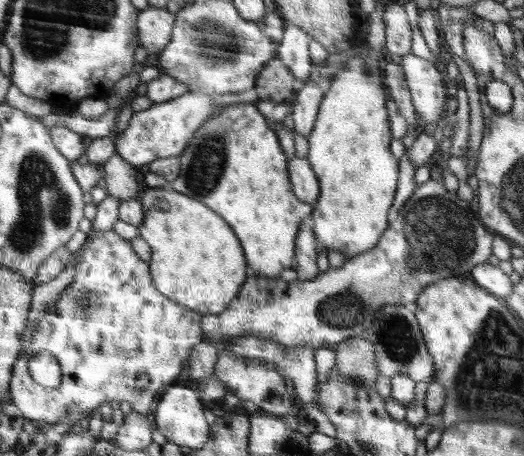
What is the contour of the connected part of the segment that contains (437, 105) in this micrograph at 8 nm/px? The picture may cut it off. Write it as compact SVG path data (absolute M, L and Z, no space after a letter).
M412 52L402 56L402 65L406 83L410 90L412 98L412 106L414 106L417 115L419 116L419 124L422 129L428 125L441 122L442 115L446 113L446 105L444 98L446 98L445 85L441 80L440 72L436 66L422 57L416 57Z

